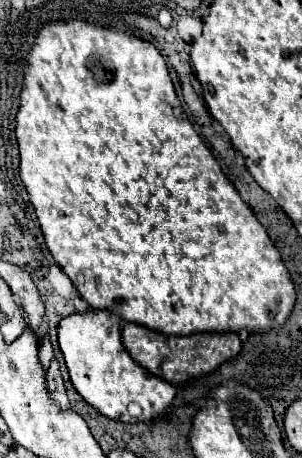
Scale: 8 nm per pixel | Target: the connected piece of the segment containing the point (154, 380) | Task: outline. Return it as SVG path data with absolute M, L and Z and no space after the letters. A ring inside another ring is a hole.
M103 310L71 314L59 322L59 348L65 356L65 364L75 390L103 416L123 424L139 424L151 422L155 418L165 418L165 414L169 414L173 408L175 386L141 368L123 348L121 318ZM129 404L141 406L139 418L129 416Z

